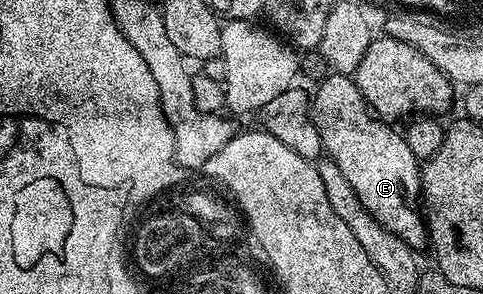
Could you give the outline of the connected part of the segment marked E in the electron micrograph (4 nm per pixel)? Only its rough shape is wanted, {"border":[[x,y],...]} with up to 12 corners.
{"border":[[350,76],[311,95],[313,124],[359,201],[424,248],[422,164]]}

